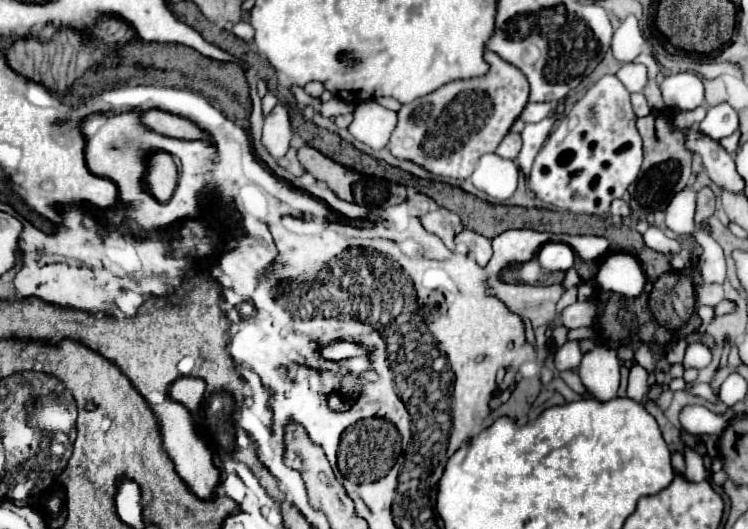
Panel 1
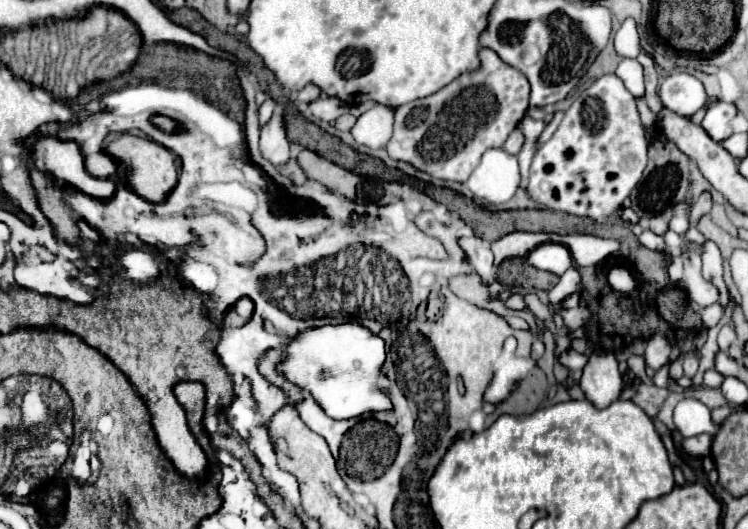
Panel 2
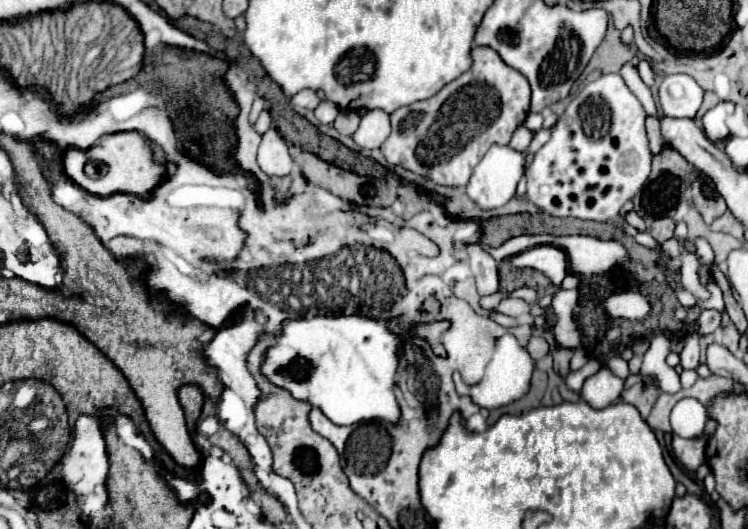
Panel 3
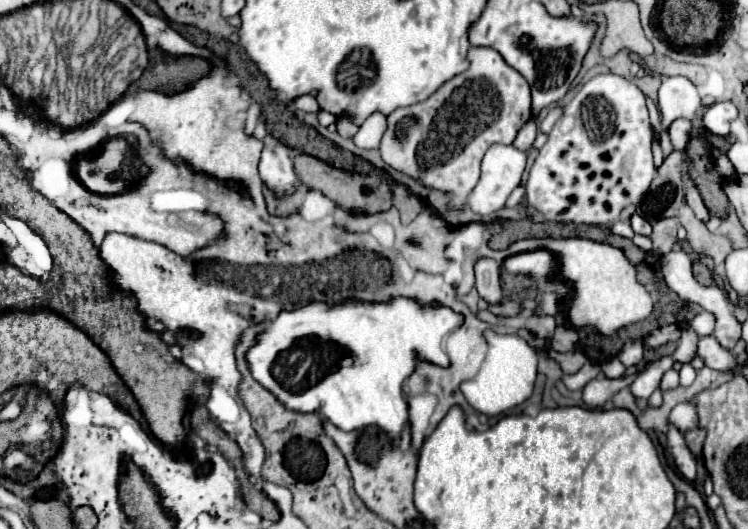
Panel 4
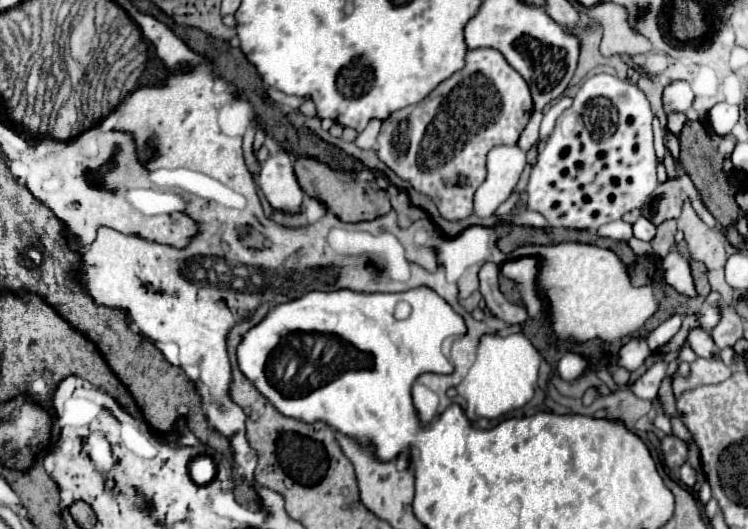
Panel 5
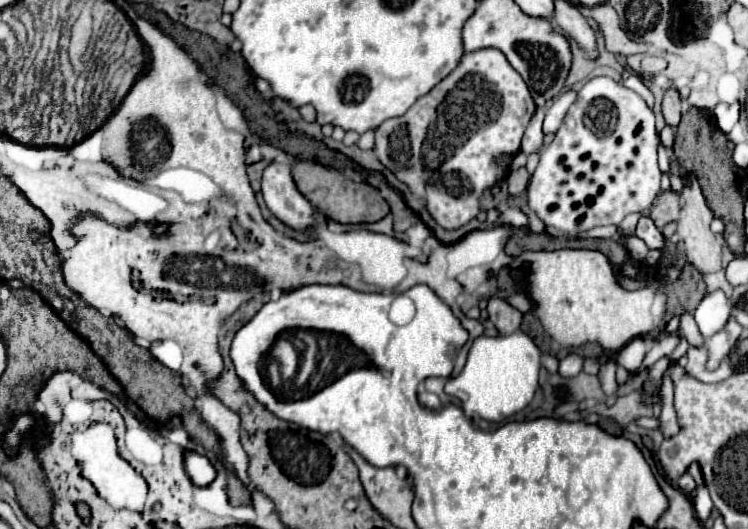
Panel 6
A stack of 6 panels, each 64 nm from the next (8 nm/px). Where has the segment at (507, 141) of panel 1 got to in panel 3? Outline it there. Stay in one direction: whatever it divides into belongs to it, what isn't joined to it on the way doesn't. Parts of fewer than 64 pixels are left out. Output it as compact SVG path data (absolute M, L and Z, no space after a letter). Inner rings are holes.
M518 126L516 128L516 132L512 134L512 140L510 140L510 148L512 150L522 150L522 152L526 152L526 148L530 146L530 140L532 140L532 132L528 130L528 128L524 128L524 126Z

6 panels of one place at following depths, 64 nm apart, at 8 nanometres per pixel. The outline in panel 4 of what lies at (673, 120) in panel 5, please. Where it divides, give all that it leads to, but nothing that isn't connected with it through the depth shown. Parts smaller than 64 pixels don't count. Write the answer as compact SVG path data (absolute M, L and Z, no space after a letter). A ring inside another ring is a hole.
M678 118L670 124L668 136L670 136L670 142L676 150L686 152L686 142L690 142L690 138L694 138L694 124L690 120Z

